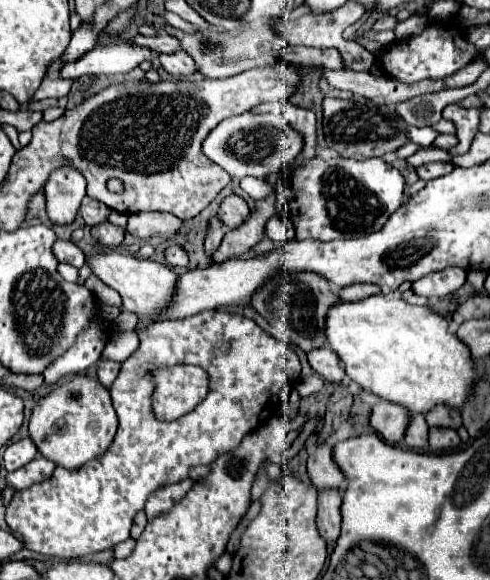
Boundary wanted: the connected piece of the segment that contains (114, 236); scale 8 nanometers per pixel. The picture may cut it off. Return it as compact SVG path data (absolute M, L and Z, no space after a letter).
M109 221L91 227L91 237L93 237L97 243L107 245L107 247L121 245L123 235L125 235L125 229L123 229L123 227L117 227L117 225L109 223Z

